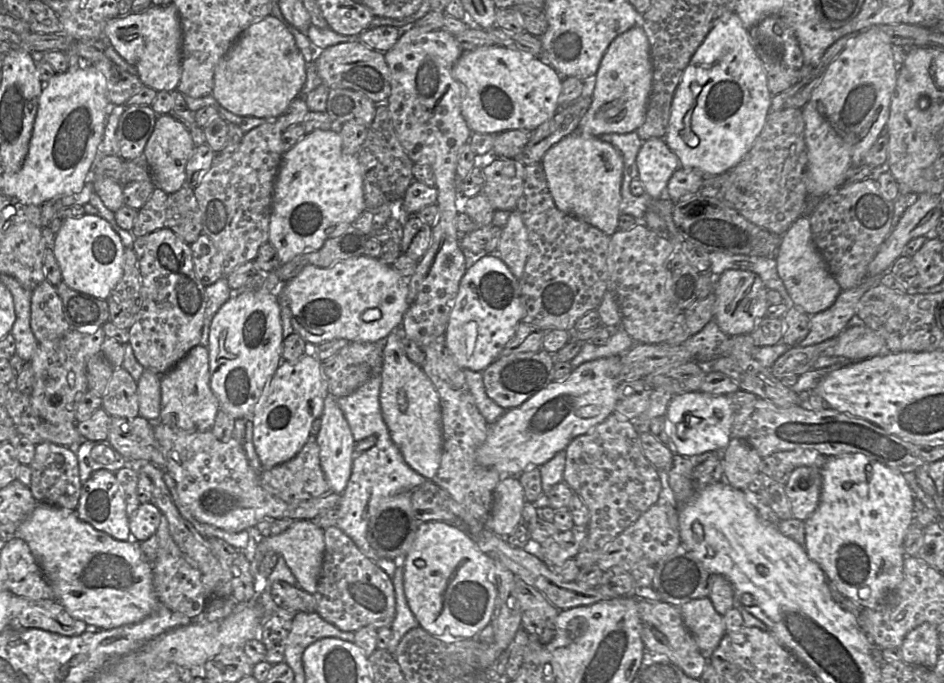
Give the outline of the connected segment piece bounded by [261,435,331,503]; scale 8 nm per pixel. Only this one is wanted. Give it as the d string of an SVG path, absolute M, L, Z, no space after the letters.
M310 435L303 448L292 459L263 470L261 484L271 495L288 503L302 502L330 493L331 489L320 463L317 437Z

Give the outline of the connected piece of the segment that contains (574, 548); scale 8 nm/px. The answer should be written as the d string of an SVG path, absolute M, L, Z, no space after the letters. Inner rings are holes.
M573 527L560 532L541 543L542 561L550 568L561 566L567 559L573 559L586 538L587 528Z

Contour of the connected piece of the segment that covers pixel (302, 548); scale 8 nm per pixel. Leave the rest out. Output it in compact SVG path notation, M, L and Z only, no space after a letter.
M296 520L285 532L274 536L264 536L258 544L254 558L251 561L254 578L255 573L259 572L259 563L268 552L275 552L283 557L296 578L297 585L305 592L314 595L317 590L325 553L324 529L311 520Z

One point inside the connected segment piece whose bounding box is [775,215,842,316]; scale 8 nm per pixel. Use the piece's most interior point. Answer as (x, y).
(812, 288)

